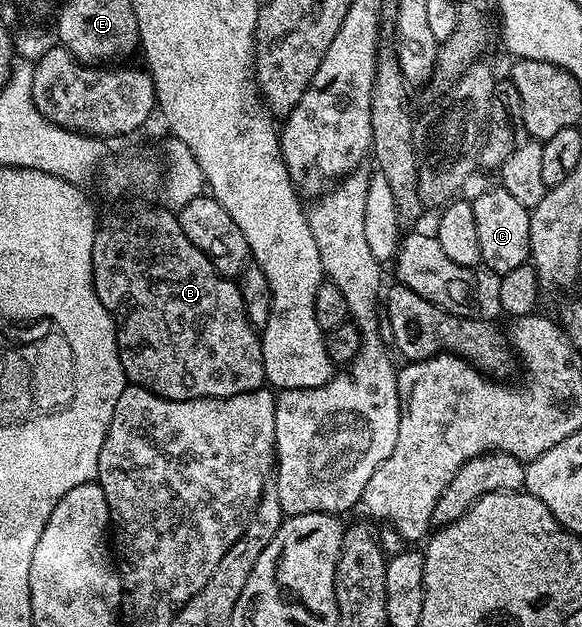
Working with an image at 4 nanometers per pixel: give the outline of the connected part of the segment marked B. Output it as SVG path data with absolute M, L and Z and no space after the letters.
M145 204L142 208L129 208L126 212L117 212L106 220L104 217L93 239L91 266L95 294L99 294L99 302L103 302L103 306L113 315L113 321L117 324L119 358L123 362L125 378L130 385L145 388L148 392L153 392L156 396L162 396L168 400L198 400L199 398L227 398L235 394L247 394L266 383L261 338L258 329L250 324L243 310L243 298L241 291L237 288L237 280L218 274L215 266L211 266L211 262L203 254L203 250L199 250L199 246L195 246L191 238L183 234L183 226L179 226L176 215L170 209Z

